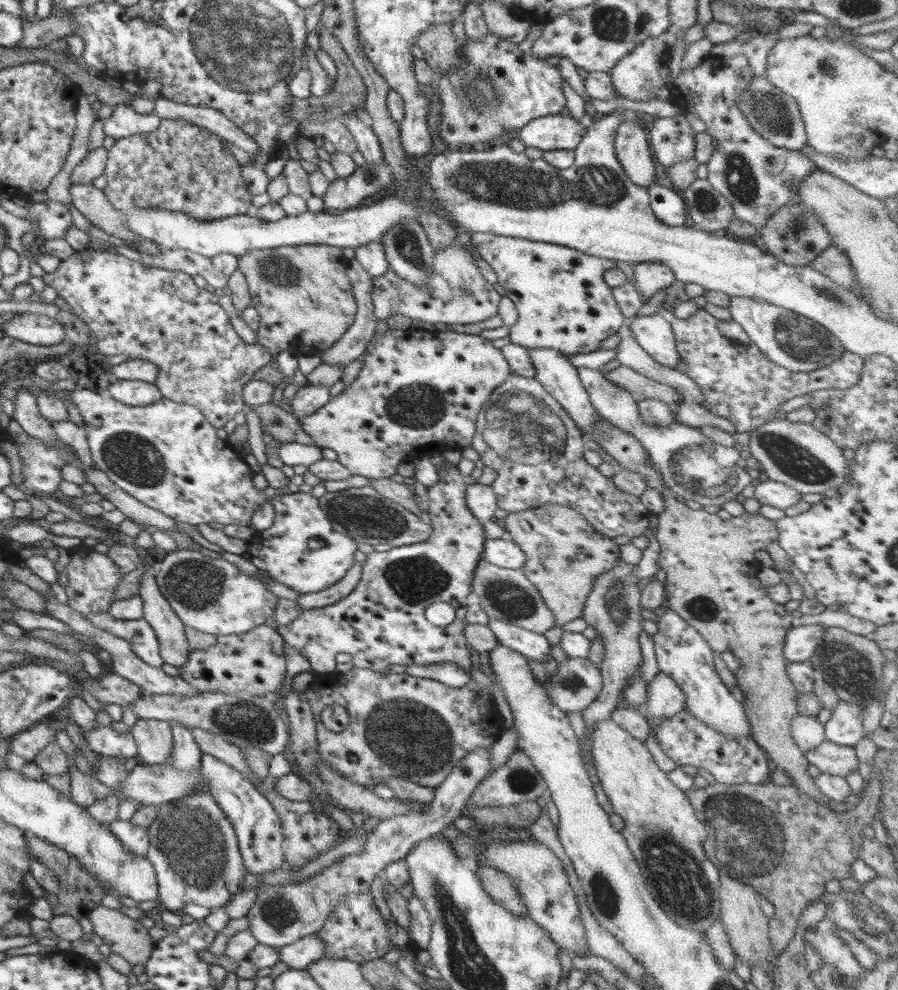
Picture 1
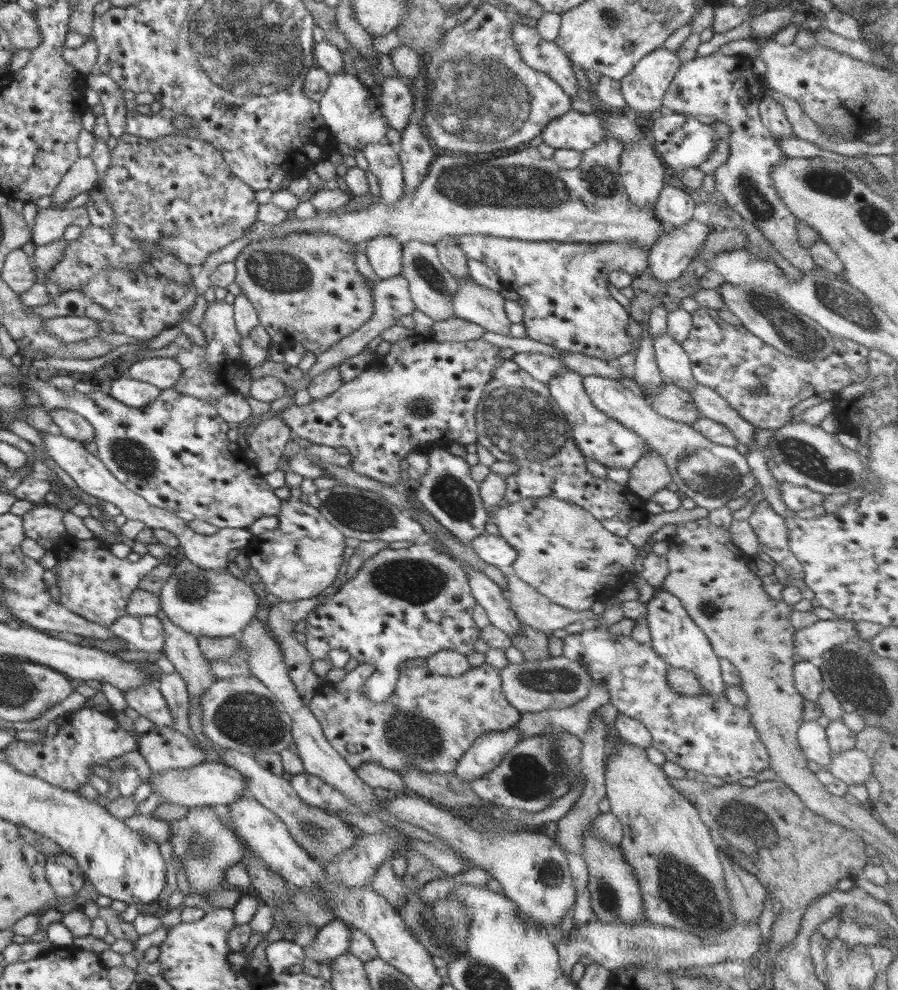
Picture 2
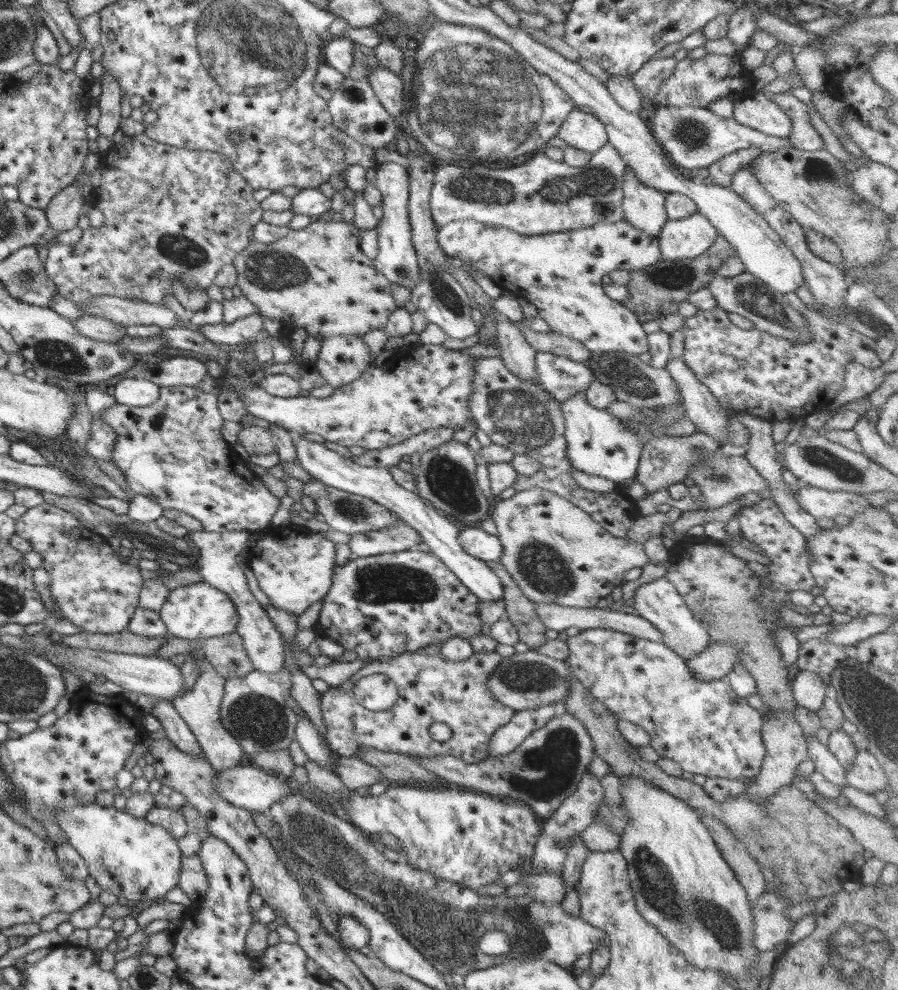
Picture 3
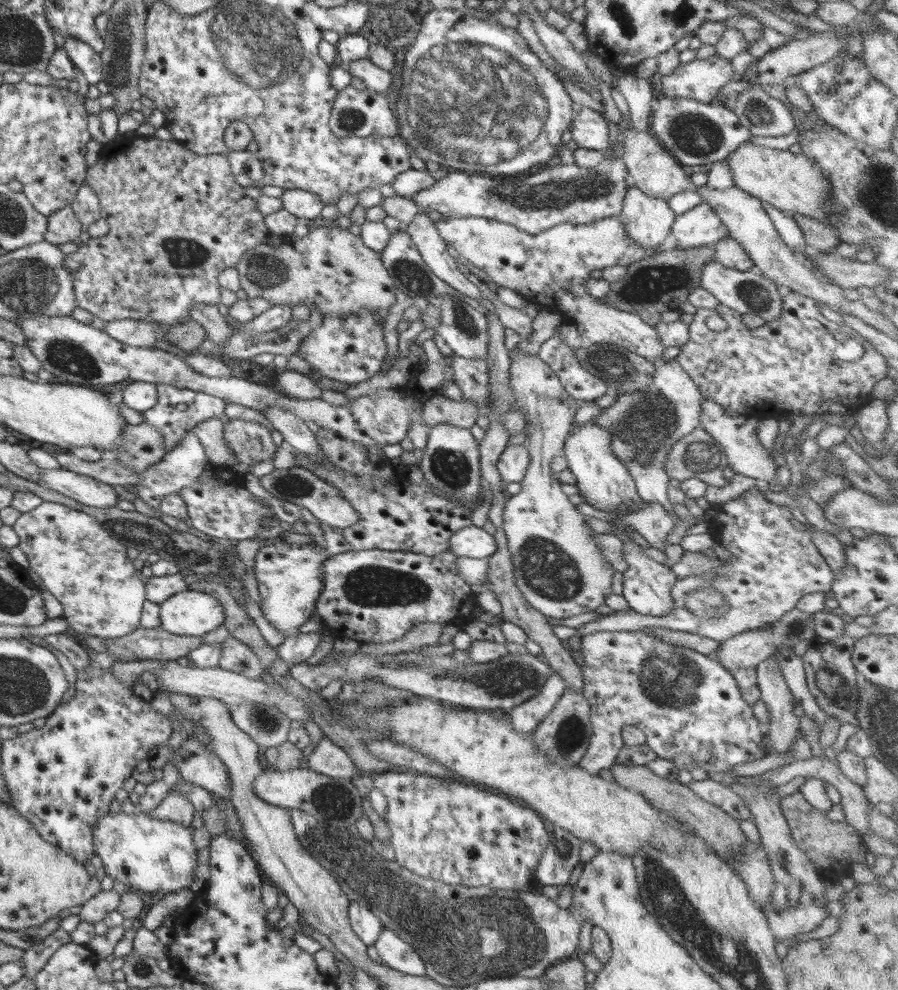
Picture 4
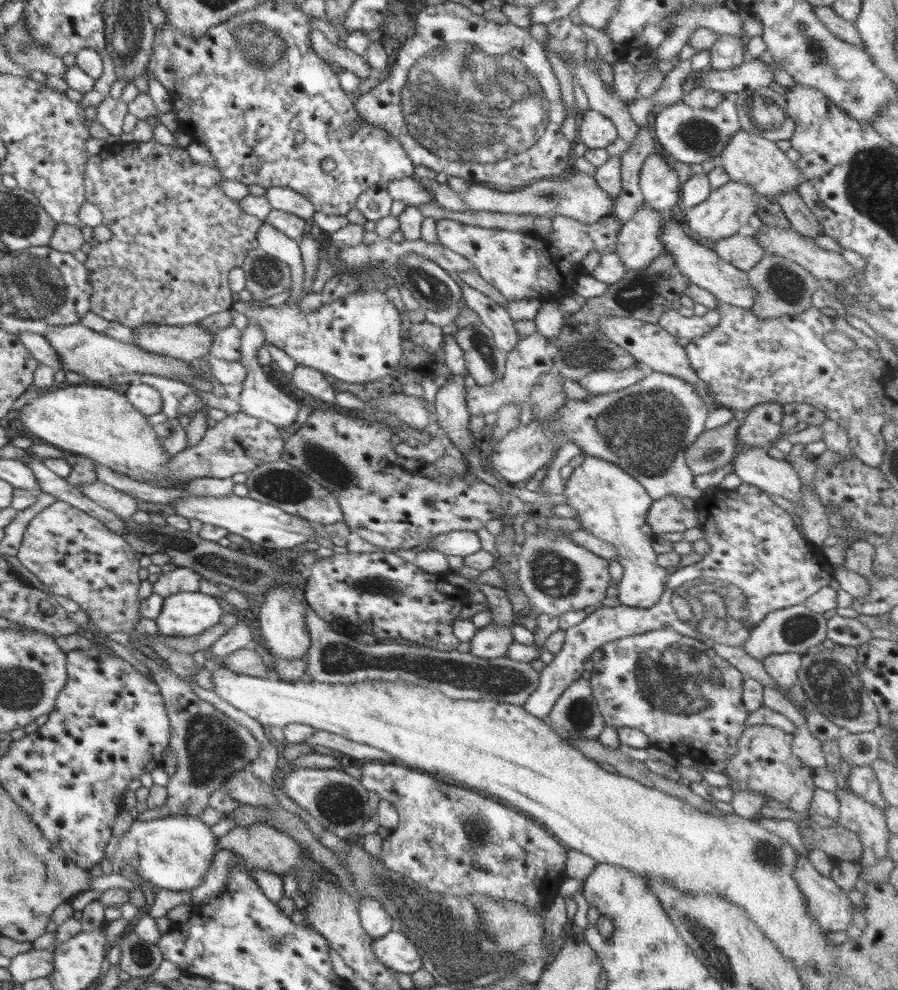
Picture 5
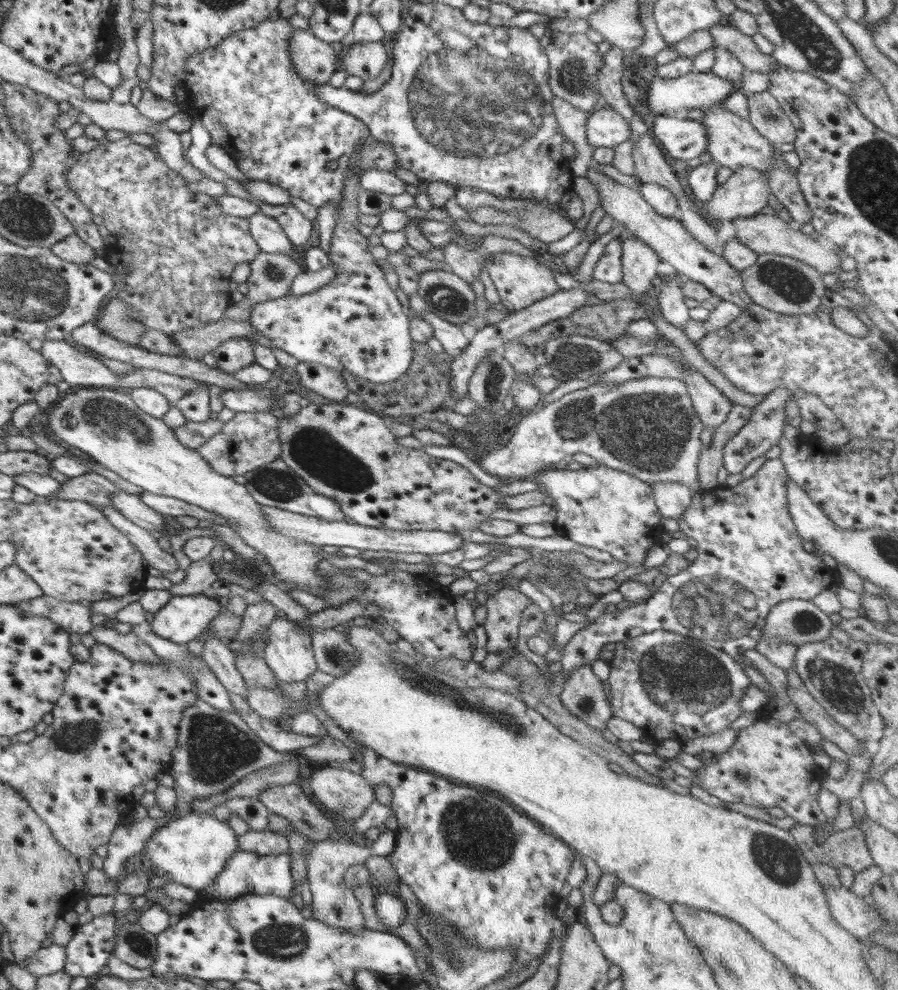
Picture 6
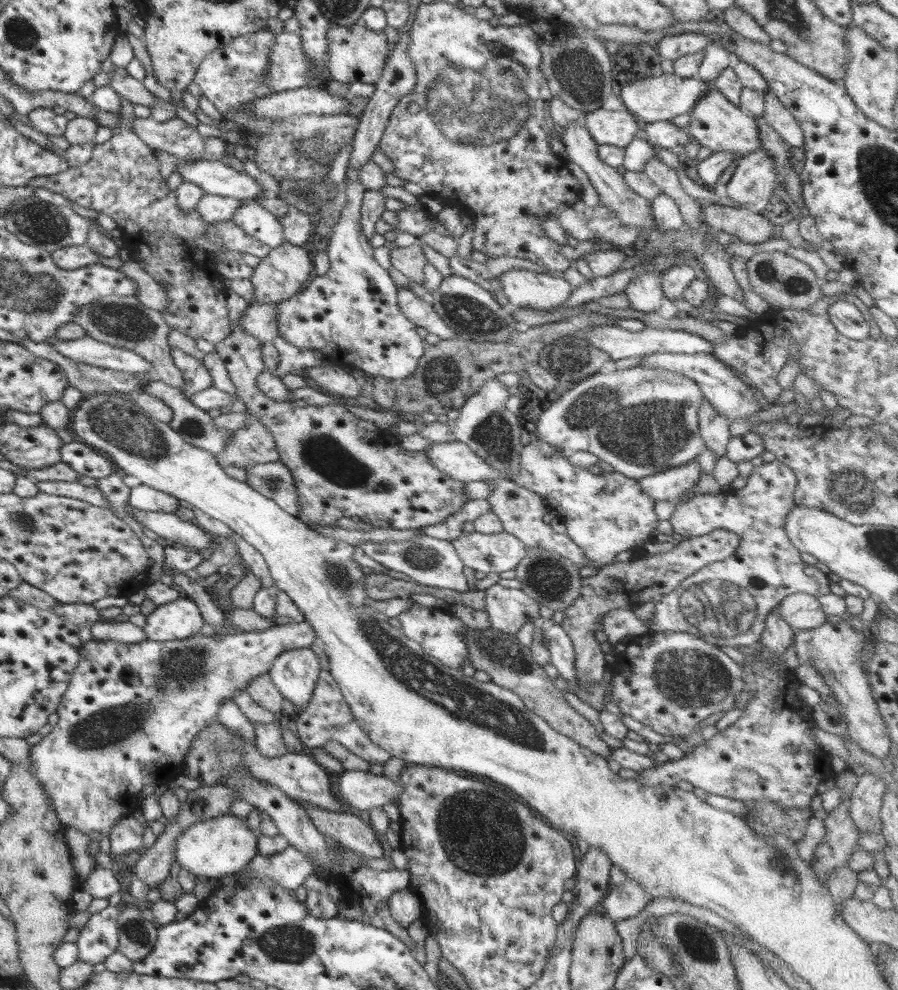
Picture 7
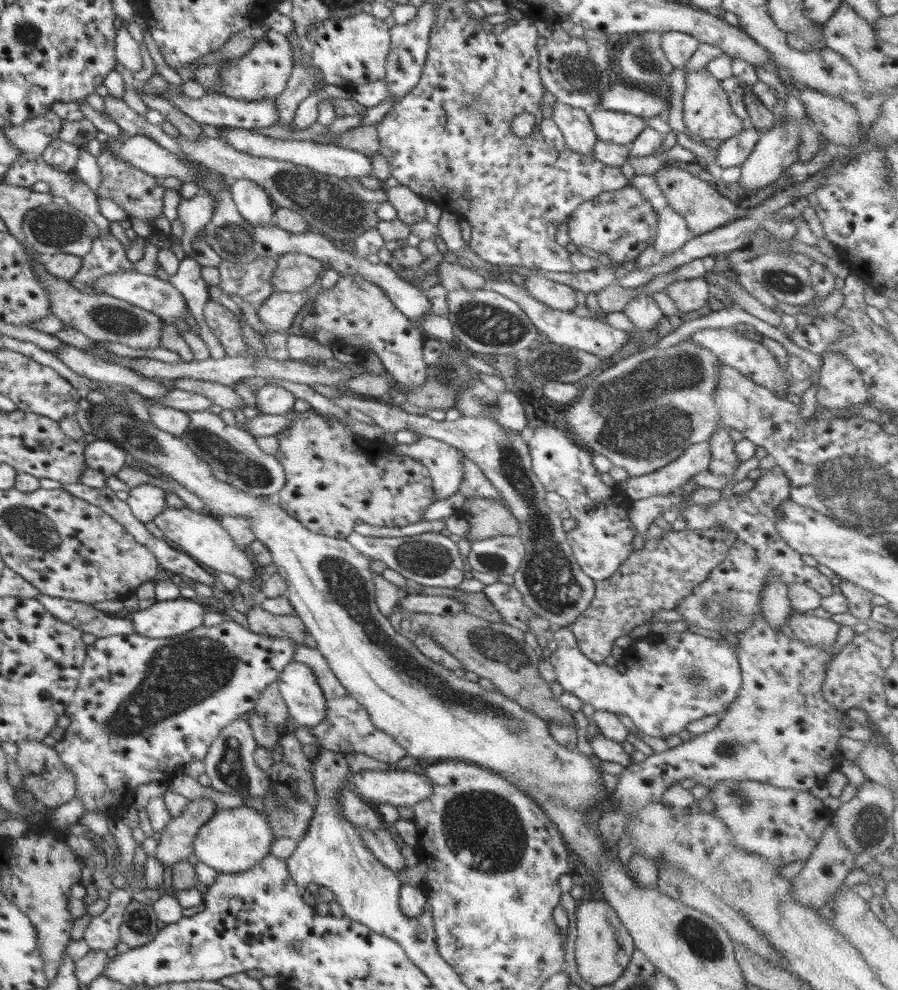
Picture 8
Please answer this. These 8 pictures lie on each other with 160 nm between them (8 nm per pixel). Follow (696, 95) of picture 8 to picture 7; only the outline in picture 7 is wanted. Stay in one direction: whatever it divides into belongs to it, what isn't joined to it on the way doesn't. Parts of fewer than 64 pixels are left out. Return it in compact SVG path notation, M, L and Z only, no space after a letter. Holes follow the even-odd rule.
M714 86L708 89L708 96L696 102L694 110L689 115L690 124L686 128L687 134L692 135L702 146L711 148L713 152L732 151L738 160L745 154L757 151L761 146L755 118L744 114Z

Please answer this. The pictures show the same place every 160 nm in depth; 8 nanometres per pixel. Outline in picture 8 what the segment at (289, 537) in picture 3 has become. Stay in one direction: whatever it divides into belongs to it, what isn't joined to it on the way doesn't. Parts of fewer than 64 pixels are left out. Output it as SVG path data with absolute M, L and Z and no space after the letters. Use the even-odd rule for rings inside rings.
M293 660L278 675L277 683L288 712L298 725L312 728L324 723L326 699L309 666Z

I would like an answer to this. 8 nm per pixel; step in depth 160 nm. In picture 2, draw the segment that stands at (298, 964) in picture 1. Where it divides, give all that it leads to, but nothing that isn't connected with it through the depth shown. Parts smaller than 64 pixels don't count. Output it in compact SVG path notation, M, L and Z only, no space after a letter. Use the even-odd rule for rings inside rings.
M332 920L318 930L316 939L310 942L308 947L302 947L304 958L308 958L318 964L329 964L338 956L348 953L350 949L350 930L346 923Z

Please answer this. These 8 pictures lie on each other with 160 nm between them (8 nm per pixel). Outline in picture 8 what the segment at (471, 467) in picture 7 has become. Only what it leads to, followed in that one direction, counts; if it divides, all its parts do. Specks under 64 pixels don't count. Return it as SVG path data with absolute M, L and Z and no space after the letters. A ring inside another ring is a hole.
M422 437L412 444L394 443L392 448L396 450L396 455L415 459L428 470L436 491L436 501L454 495L464 482L465 457L448 443Z

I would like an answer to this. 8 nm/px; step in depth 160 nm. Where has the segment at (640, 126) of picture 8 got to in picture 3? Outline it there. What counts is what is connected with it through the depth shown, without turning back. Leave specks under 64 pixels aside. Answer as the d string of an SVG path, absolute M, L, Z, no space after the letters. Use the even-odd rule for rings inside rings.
M583 108L570 112L568 119L560 125L558 136L568 147L589 153L600 150L608 142L603 122Z

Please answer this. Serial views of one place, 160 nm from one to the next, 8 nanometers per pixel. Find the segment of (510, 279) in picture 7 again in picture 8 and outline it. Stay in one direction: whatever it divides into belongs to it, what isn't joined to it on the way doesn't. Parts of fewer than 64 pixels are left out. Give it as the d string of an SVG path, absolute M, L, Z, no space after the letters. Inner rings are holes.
M536 274L524 277L523 288L543 305L561 311L571 311L577 305L576 291L570 285Z

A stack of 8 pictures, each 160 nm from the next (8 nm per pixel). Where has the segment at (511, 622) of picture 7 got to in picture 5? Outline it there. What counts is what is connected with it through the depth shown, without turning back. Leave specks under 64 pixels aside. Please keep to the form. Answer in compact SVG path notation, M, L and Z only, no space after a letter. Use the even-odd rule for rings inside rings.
M486 625L477 629L469 643L468 653L472 656L489 659L504 657L513 643L513 634L510 627Z

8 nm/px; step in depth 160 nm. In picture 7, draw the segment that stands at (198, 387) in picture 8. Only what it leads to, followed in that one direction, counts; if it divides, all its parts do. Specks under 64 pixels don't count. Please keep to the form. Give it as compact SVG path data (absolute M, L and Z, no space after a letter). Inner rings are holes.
M112 294L91 305L78 309L73 320L82 326L87 336L100 342L106 342L116 348L134 351L143 359L152 363L154 381L162 381L174 388L183 388L183 372L173 363L171 347L168 345L168 333L171 328L166 324L160 311L150 309L138 301L135 295L120 296Z

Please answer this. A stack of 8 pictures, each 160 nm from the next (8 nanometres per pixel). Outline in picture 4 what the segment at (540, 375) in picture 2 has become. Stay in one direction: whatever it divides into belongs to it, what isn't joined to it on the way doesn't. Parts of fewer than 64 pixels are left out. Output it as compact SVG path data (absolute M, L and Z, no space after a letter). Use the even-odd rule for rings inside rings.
M558 330L541 344L536 355L553 370L566 392L576 401L590 402L610 389L605 380L580 366L574 351L568 348Z

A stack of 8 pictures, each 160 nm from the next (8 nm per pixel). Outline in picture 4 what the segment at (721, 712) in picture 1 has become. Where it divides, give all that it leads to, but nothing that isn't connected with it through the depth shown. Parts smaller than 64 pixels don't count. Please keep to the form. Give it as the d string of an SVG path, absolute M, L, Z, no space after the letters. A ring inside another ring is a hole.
M617 525L617 527L618 532L615 535L623 542L623 558L628 564L628 569L623 573L624 591L622 596L627 600L629 607L637 613L653 617L671 613L675 607L671 592L677 582L674 571L663 563L656 562L646 556L643 548L628 536L624 526Z

